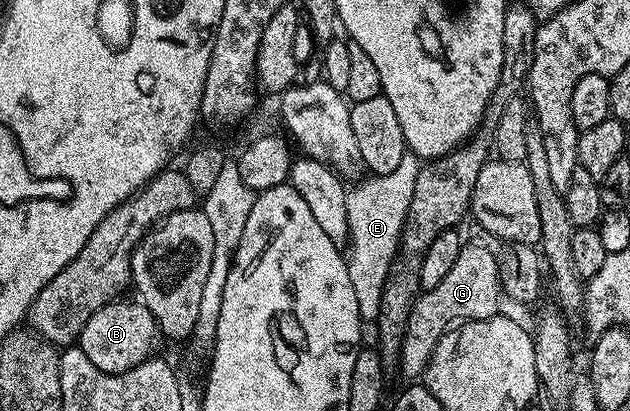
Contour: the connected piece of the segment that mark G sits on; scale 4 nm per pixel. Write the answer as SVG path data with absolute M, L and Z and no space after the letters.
M467 242L460 249L460 257L456 257L452 269L440 280L440 285L422 291L417 301L412 305L412 313L404 329L402 354L400 356L400 371L410 378L410 381L423 374L430 355L436 349L440 337L451 327L465 323L471 319L490 319L499 314L499 303L503 298L502 282L498 268L500 259L486 247L478 243Z

